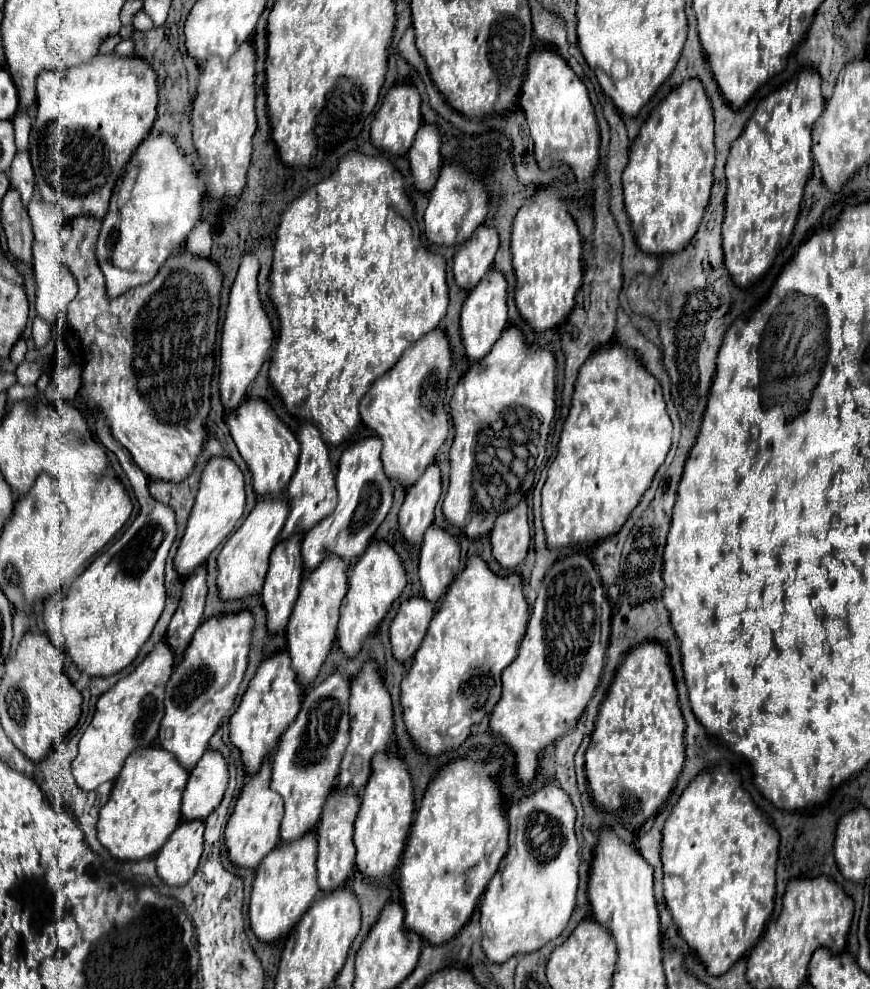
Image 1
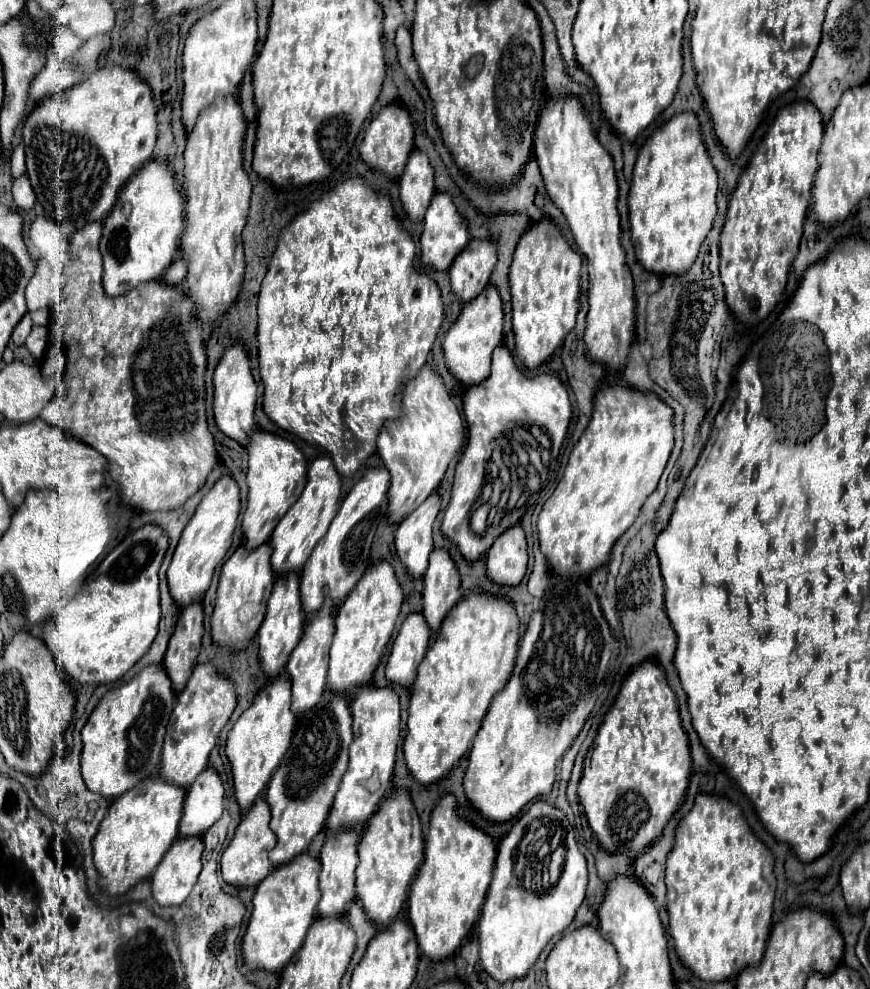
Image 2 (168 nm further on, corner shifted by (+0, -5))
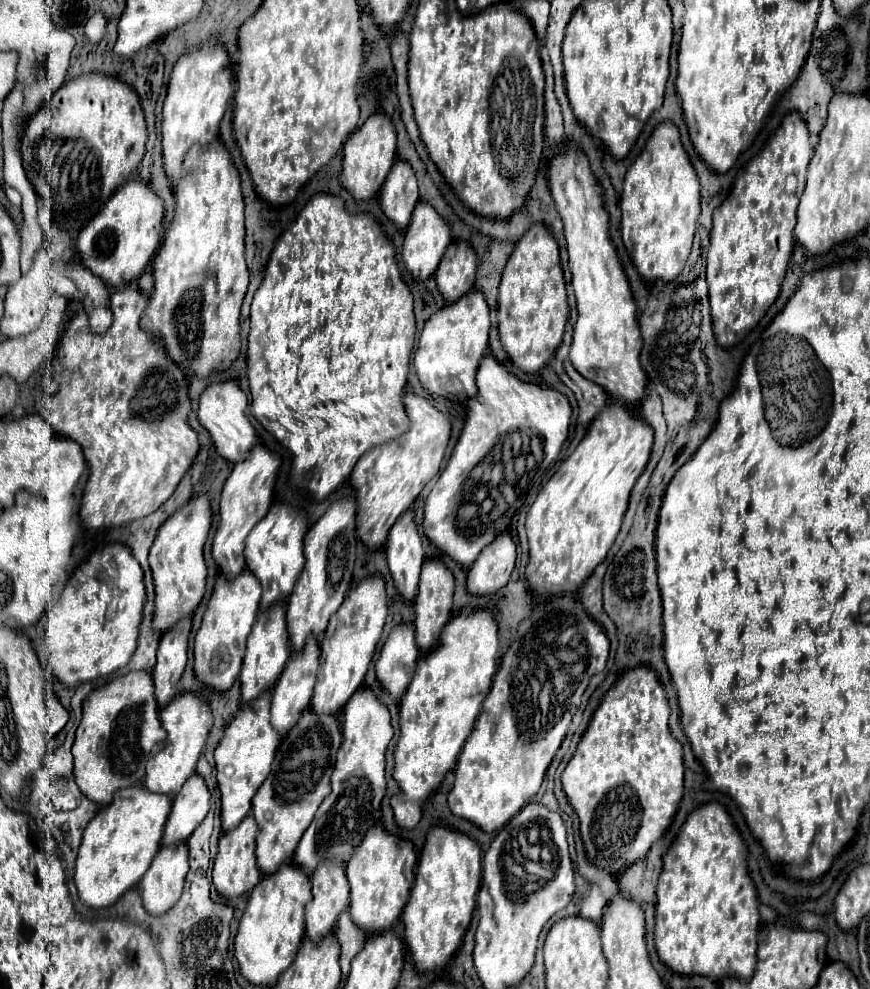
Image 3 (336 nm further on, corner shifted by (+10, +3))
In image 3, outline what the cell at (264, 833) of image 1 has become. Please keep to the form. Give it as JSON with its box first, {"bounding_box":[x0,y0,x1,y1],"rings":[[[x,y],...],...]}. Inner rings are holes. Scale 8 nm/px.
{"bounding_box":[213,815,261,897],"rings":[[[247,815],[233,831],[225,831],[219,839],[219,851],[213,865],[213,885],[223,897],[239,897],[251,891],[253,883],[261,879],[261,871],[255,863],[255,843],[259,835],[259,825],[253,815]]]}

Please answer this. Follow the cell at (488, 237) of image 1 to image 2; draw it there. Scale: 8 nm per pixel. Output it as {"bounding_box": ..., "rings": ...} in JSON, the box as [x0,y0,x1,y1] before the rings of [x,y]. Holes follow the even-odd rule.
{"bounding_box":[449,239,497,301],"rings":[[[471,239],[471,243],[455,257],[449,277],[453,293],[463,301],[475,299],[489,285],[489,275],[497,263],[495,247],[489,241]]]}

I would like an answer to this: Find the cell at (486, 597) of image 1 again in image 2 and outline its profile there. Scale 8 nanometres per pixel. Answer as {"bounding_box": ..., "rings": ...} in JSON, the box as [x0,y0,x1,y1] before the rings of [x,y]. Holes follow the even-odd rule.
{"bounding_box":[405,593,519,785],"rings":[[[473,593],[461,599],[453,609],[451,615],[443,621],[439,637],[435,639],[433,647],[429,647],[425,659],[419,665],[417,679],[411,687],[409,704],[409,735],[405,737],[405,761],[411,775],[421,785],[431,785],[447,775],[453,765],[471,749],[471,743],[481,727],[481,721],[489,709],[491,699],[505,687],[511,677],[517,647],[519,647],[519,617],[515,605],[505,599],[487,597],[481,593]]]}

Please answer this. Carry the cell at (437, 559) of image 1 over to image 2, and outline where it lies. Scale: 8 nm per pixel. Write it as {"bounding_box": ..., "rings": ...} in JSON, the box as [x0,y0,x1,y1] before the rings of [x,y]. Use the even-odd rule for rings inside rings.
{"bounding_box":[423,549,461,637],"rings":[[[435,549],[429,557],[429,569],[423,577],[423,617],[425,617],[433,637],[439,633],[439,627],[441,627],[445,615],[461,599],[459,587],[461,587],[461,581],[459,581],[459,573],[457,573],[453,559],[449,557],[449,553],[445,549]]]}

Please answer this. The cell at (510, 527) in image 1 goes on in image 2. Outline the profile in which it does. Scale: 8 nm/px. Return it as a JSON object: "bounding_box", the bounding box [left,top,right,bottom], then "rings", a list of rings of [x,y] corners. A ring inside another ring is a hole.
{"bounding_box":[487,525,527,587],"rings":[[[519,525],[509,527],[487,553],[487,577],[497,585],[515,587],[525,577],[527,559],[525,531]]]}

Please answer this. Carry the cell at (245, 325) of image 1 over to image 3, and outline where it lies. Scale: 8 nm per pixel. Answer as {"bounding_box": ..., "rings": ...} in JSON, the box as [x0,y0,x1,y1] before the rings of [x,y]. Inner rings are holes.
{"bounding_box":[197,379,257,463],"rings":[[[235,379],[209,383],[199,401],[199,411],[197,411],[199,423],[211,433],[211,439],[213,439],[219,455],[231,463],[239,463],[241,459],[245,459],[249,449],[257,443],[255,429],[249,423],[249,419],[245,417],[245,407],[247,407],[247,395],[241,391],[241,387]]]}

